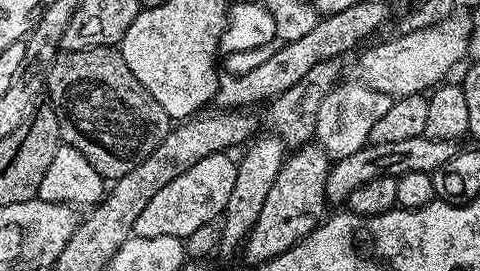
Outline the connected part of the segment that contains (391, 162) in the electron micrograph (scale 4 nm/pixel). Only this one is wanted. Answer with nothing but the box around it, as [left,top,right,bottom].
[326,135,459,205]

